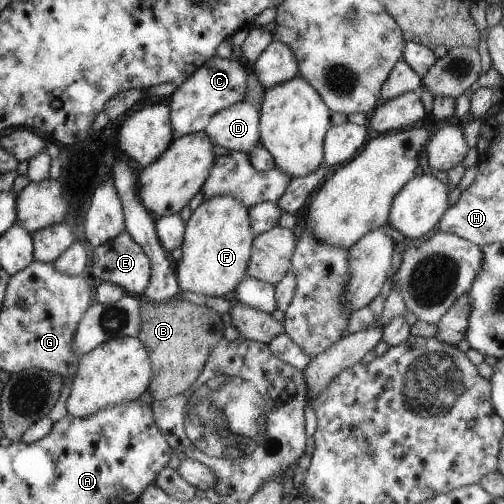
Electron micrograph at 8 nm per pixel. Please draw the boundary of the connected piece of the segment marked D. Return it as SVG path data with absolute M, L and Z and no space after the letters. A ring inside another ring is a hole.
M248 99L218 110L204 128L212 144L249 153L261 144L260 109Z

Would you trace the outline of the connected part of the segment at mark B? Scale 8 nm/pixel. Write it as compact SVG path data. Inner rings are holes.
M177 296L166 302L150 302L142 299L142 326L136 338L144 344L152 365L152 380L148 392L154 400L183 393L193 388L193 382L200 376L212 348L224 337L224 322L221 314L211 307L195 305Z

